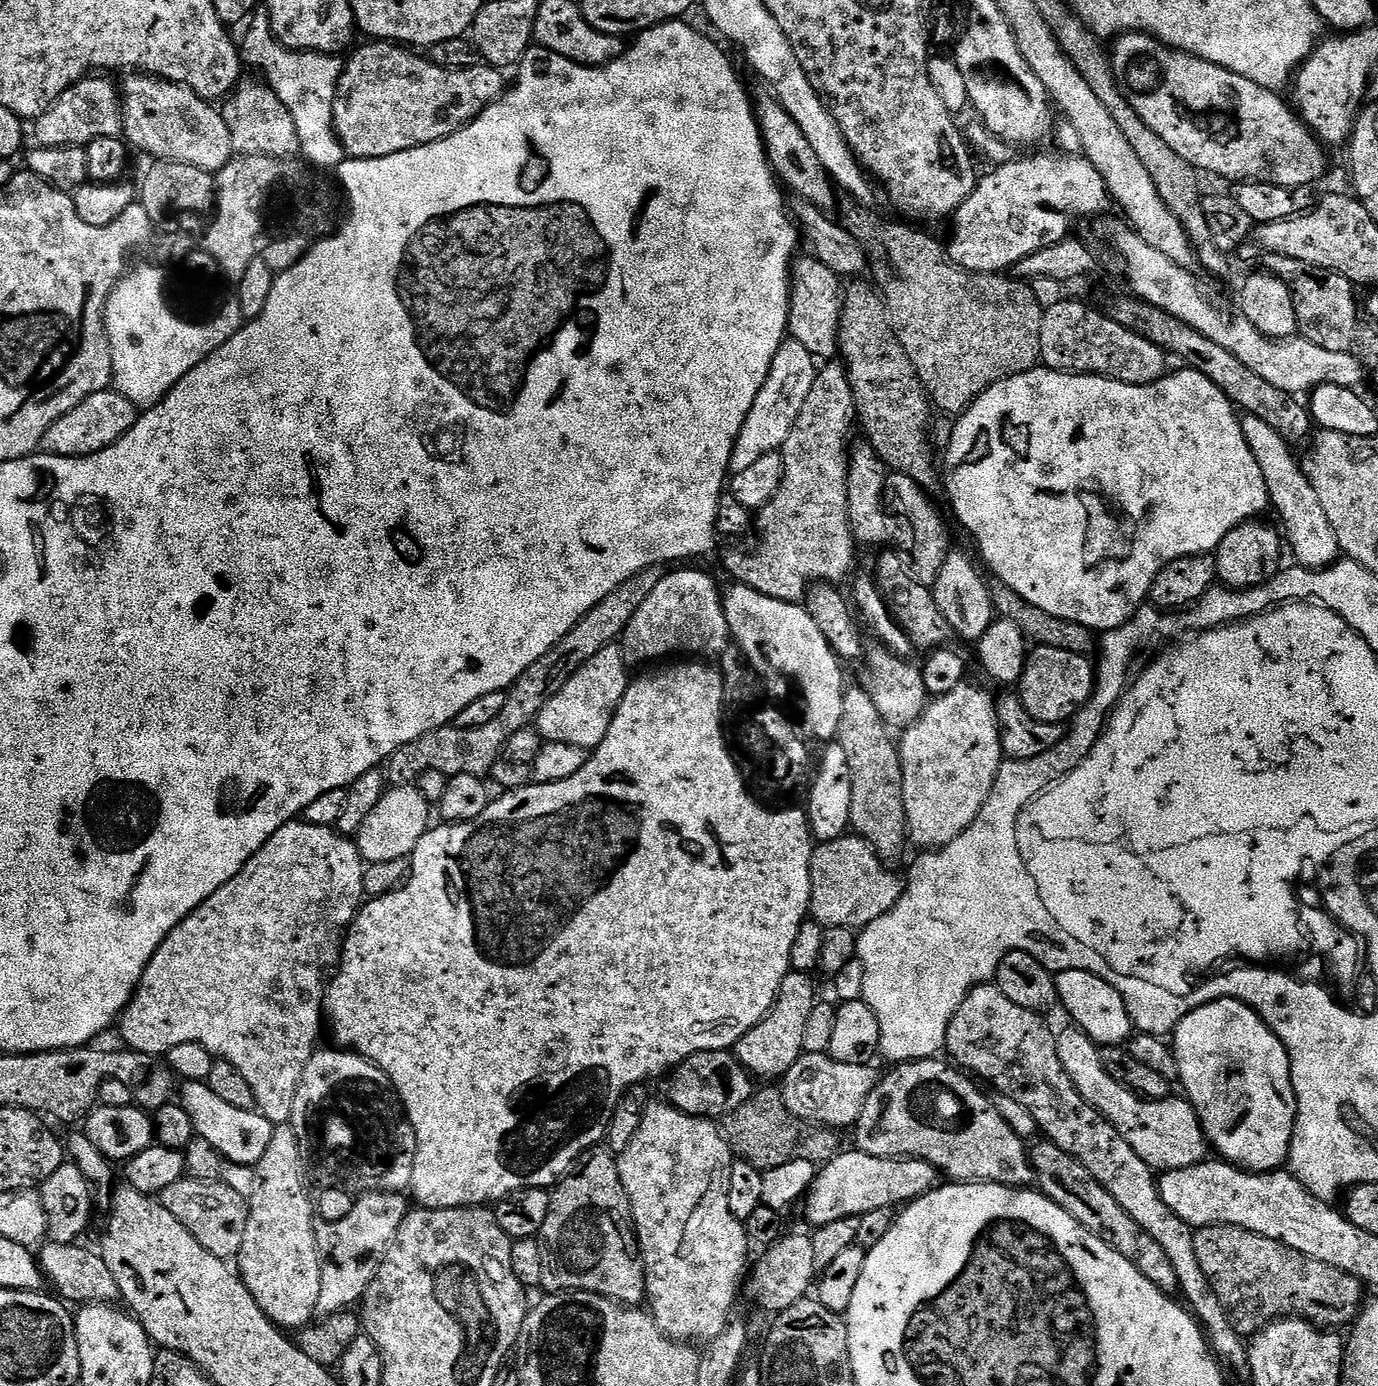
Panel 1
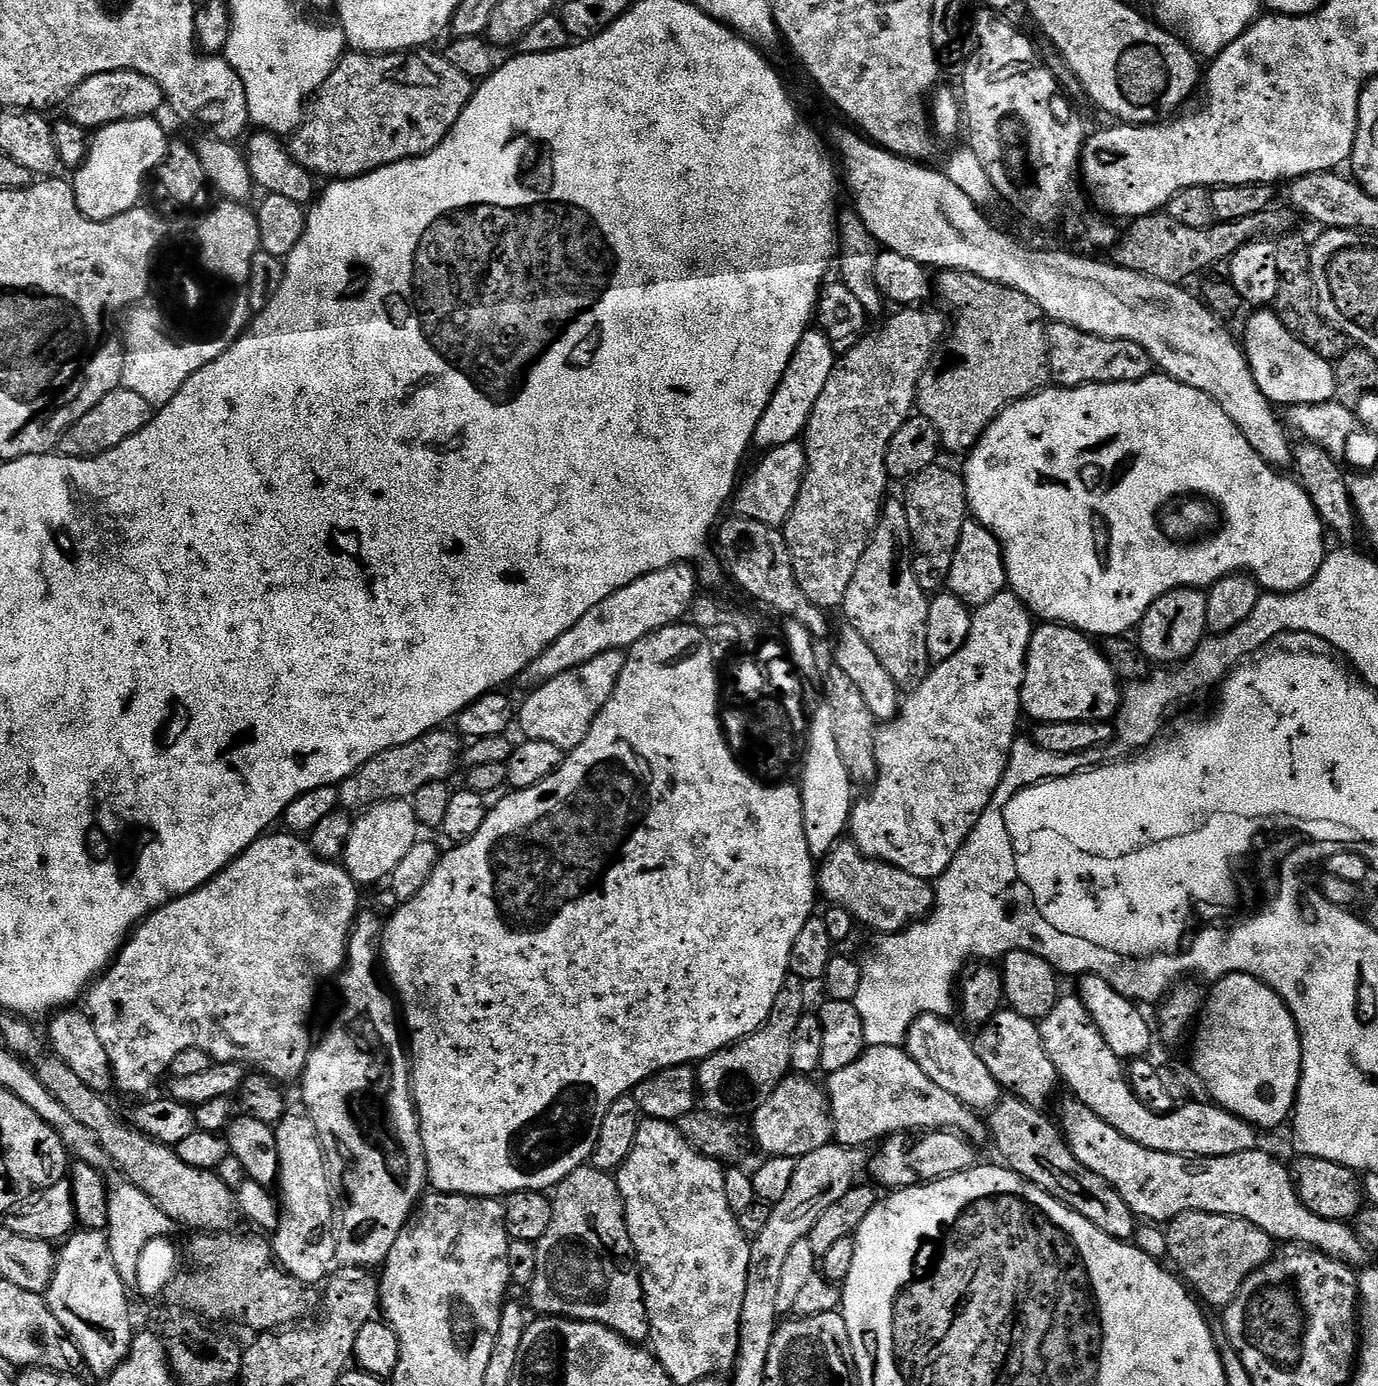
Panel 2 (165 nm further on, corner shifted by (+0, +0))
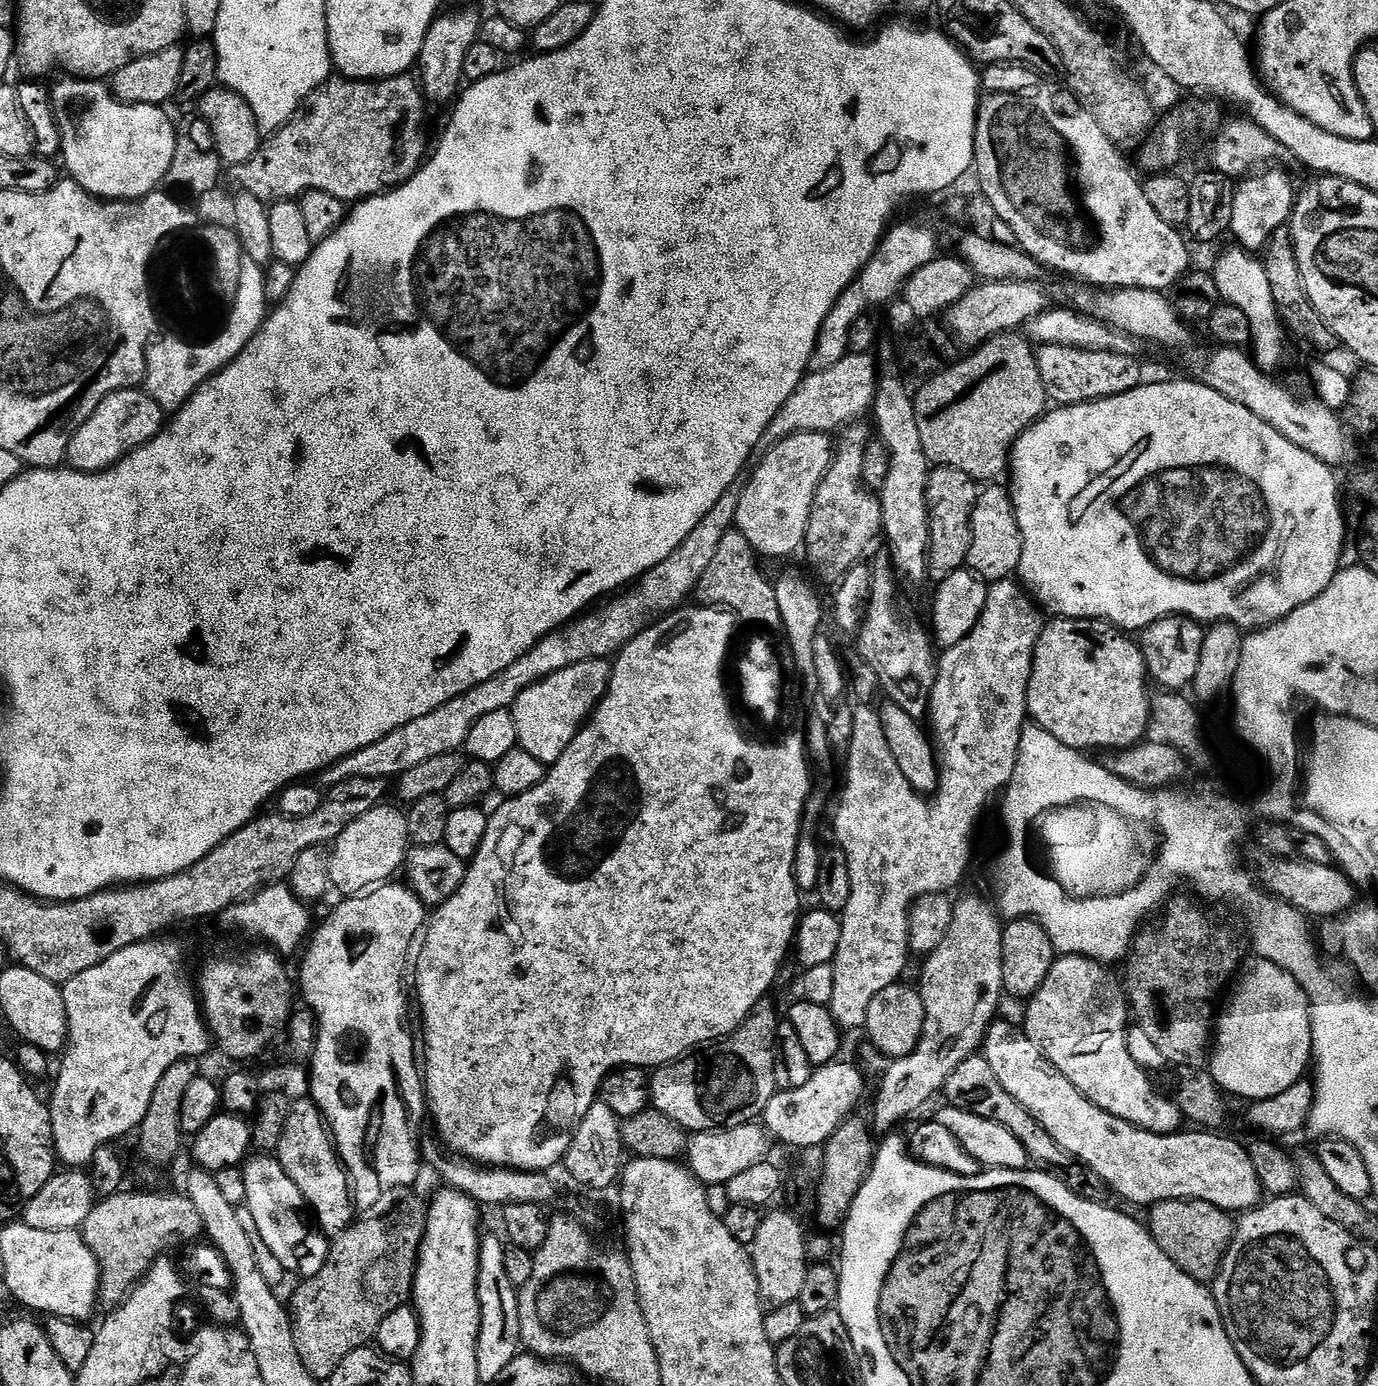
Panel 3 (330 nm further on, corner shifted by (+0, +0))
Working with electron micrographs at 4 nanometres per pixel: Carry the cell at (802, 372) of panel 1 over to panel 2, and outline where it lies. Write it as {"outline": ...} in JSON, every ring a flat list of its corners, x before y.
{"outline":[[809,330,802,334,798,350,794,350,790,366,786,366,786,374,778,390,774,390,770,406,766,406,766,414,762,414,762,418,756,423,752,442,757,449,777,448,799,441,803,437,804,427,808,425,808,419,814,410,814,402,818,402,818,394,822,394,822,386,826,386,826,378,830,378,837,359,838,353,828,341,827,334,819,330]]}

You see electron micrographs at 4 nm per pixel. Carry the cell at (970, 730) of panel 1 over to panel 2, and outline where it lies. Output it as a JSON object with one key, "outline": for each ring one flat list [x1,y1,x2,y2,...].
{"outline":[[1005,590,990,598,986,606,972,612,970,634,962,650,935,665,925,680,907,693,898,715,877,727,876,782,868,800,857,799,851,812,850,840,862,855,929,882,935,882,954,862,994,790,998,790,1010,750,1018,739,1020,691,1033,631,1034,617,1015,592]]}

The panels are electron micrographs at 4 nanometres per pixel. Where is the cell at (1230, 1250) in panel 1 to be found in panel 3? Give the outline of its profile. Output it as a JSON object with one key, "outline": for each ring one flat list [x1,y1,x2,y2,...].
{"outline":[[1167,1200,1151,1205,1147,1212,1147,1231,1178,1270,1201,1282,1216,1279,1234,1231,1234,1220,1229,1213,1218,1210,1218,1206,1210,1206,1210,1202,1197,1200]]}

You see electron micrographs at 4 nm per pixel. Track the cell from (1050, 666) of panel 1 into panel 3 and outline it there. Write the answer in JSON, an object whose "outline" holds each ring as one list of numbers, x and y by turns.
{"outline":[[1056,618,1051,622,1045,623,1041,630,1032,659,1028,683,1031,723,1046,730,1046,734,1054,734,1062,746,1081,754,1092,754,1095,748,1119,750,1141,743,1148,734,1150,693,1139,643,1131,635,1102,620]]}

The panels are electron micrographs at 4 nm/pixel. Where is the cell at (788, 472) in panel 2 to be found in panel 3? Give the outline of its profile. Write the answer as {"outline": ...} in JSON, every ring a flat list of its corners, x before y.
{"outline":[[826,432,796,433,774,446,764,456,759,457,756,469,751,469,752,477,743,481,738,498,738,514,736,515,735,531,750,542,757,557,769,556,772,560,784,560,801,551,804,547,806,530,810,526,810,510,814,506,814,498,818,494,818,486,832,465,834,440]]}

